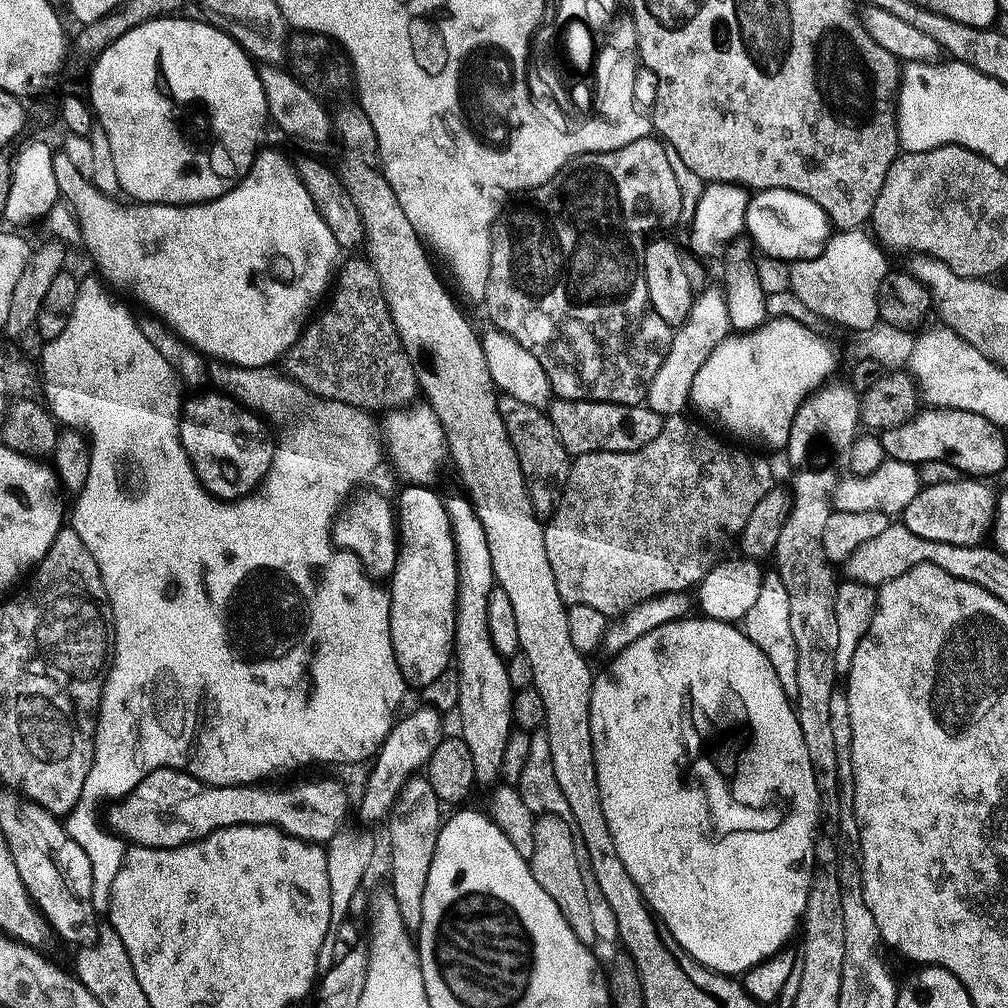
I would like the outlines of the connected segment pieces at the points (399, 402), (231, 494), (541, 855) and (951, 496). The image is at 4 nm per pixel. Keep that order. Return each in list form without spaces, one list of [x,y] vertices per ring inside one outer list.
[[[356,258],[343,261],[326,303],[309,319],[300,335],[300,341],[284,357],[282,371],[295,384],[301,384],[305,393],[319,396],[321,400],[342,402],[346,406],[362,408],[369,414],[377,414],[382,408],[403,410],[417,403],[421,395],[420,379],[416,376],[416,368],[394,326],[378,270],[374,270],[367,258],[352,259]]]
[[[216,390],[209,392],[209,396],[193,395],[185,403],[180,418],[180,441],[201,486],[215,500],[245,500],[270,474],[278,444],[268,433],[269,425],[251,408],[230,395]]]
[[[557,816],[539,817],[534,836],[534,858],[530,863],[538,886],[542,886],[542,890],[546,890],[546,894],[550,894],[554,902],[558,902],[570,930],[578,934],[583,944],[595,945],[597,939],[594,934],[594,917],[590,911],[590,897],[586,895],[586,864],[582,859],[582,848],[573,825]]]
[[[961,478],[945,485],[921,487],[918,498],[906,506],[902,517],[905,528],[926,538],[928,542],[942,542],[946,546],[979,548],[989,539],[998,513],[998,496],[992,493],[991,483],[980,478]]]

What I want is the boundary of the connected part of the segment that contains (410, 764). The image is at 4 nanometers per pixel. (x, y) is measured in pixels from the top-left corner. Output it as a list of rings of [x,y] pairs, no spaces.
[[[423,706],[416,714],[397,721],[375,757],[375,766],[364,790],[360,812],[366,821],[385,821],[391,815],[405,785],[427,767],[445,738],[444,720],[436,709],[429,706]]]

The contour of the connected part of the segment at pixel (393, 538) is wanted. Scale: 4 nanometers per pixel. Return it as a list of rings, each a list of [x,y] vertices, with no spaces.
[[[368,492],[357,500],[349,499],[332,526],[332,538],[336,541],[337,548],[354,553],[364,563],[369,576],[391,577],[398,555],[398,512],[393,501],[391,504],[386,497],[379,496],[376,492]]]

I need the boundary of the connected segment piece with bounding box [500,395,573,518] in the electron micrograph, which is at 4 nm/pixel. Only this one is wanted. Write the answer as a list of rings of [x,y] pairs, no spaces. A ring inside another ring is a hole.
[[[501,395],[500,413],[502,422],[506,422],[510,442],[514,442],[518,462],[522,462],[522,474],[528,483],[528,493],[536,508],[536,515],[551,518],[560,508],[564,498],[573,457],[566,450],[562,438],[558,438],[558,430],[552,425],[551,415],[547,411],[540,411],[534,406],[518,402],[514,397]]]

